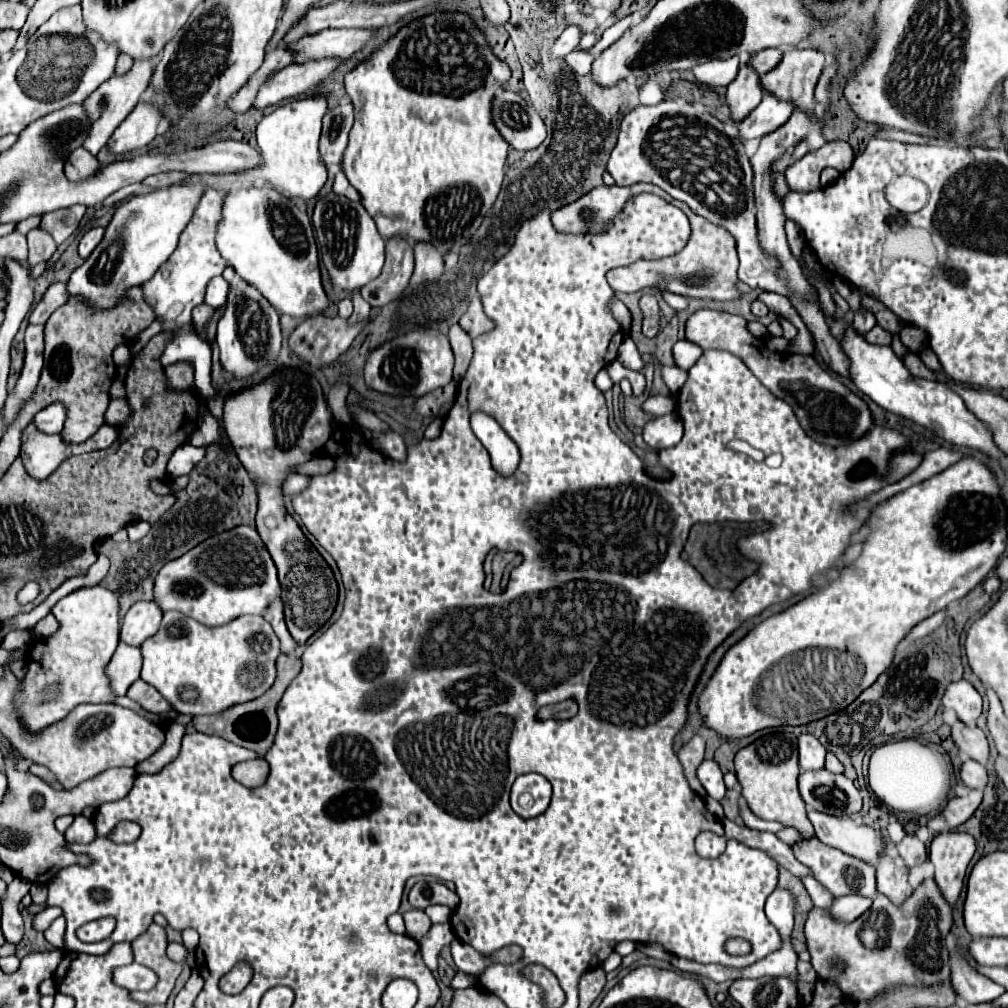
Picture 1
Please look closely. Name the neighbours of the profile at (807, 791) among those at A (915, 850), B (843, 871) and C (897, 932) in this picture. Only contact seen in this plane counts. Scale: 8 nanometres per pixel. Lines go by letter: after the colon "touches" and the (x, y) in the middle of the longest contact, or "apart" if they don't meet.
A: apart
B: apart
C: apart

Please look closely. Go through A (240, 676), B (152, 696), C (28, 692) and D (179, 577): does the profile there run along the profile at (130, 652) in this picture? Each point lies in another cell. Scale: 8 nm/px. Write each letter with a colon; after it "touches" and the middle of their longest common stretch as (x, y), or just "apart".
A: touches (142, 662)
B: touches (130, 685)
C: touches (106, 673)
D: apart

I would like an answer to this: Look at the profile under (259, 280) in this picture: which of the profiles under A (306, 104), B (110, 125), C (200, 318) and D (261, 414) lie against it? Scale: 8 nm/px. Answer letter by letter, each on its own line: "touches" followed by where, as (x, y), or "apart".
A: touches (280, 193)
B: apart
C: apart
D: apart

